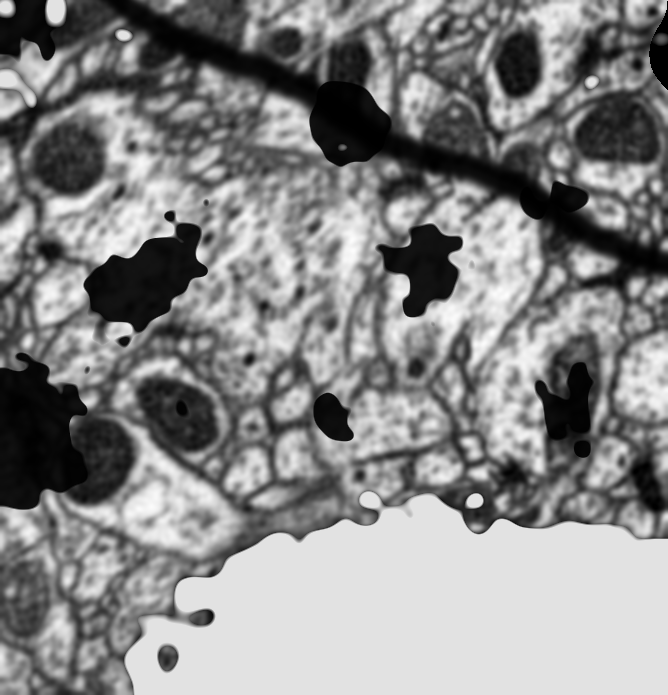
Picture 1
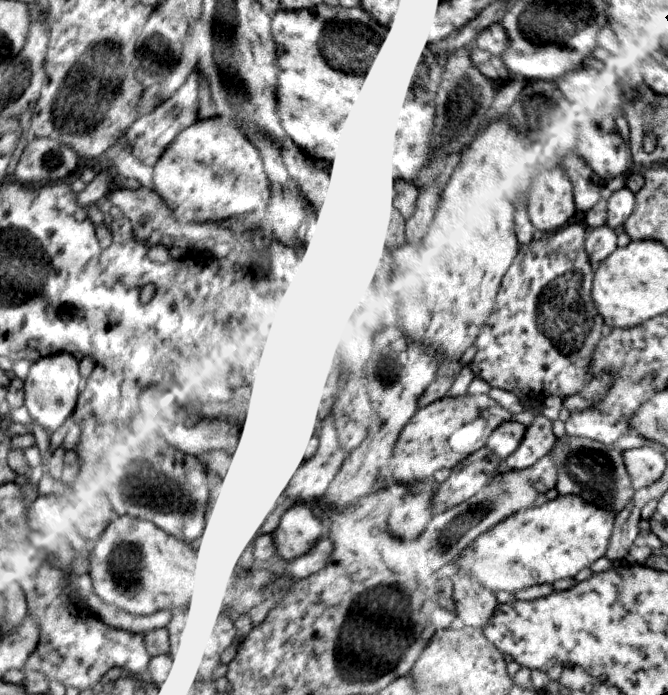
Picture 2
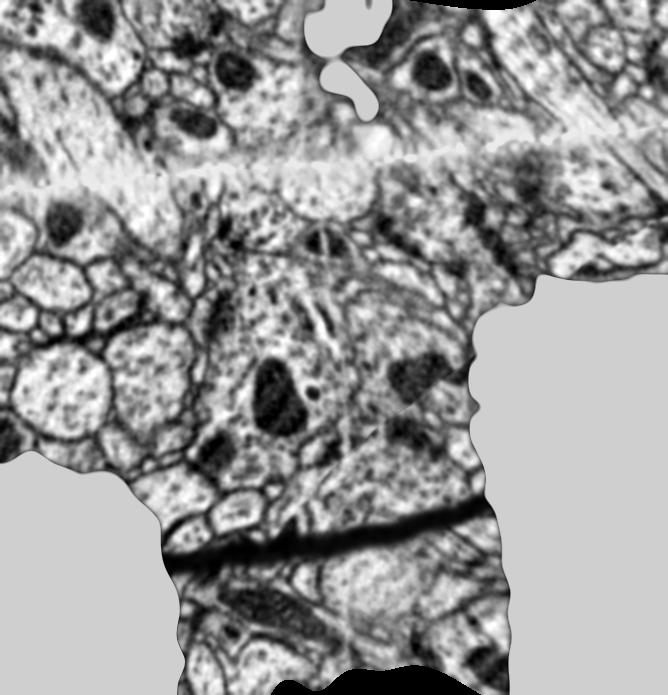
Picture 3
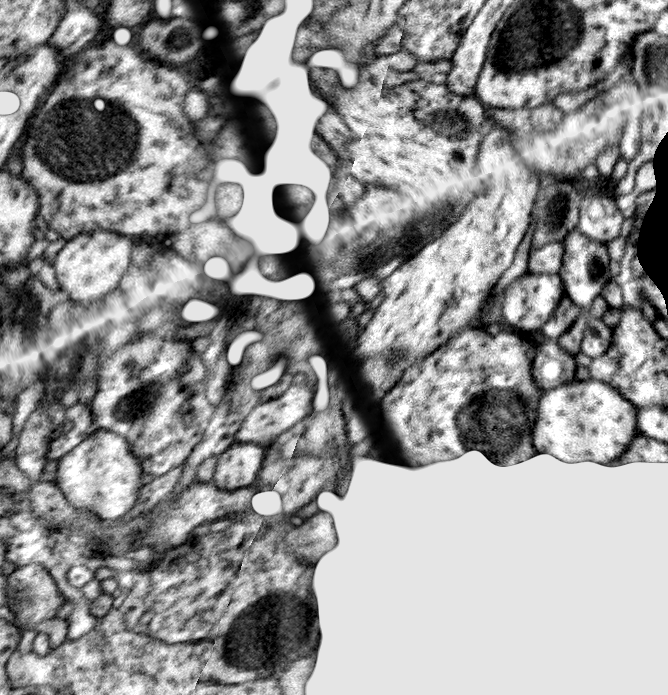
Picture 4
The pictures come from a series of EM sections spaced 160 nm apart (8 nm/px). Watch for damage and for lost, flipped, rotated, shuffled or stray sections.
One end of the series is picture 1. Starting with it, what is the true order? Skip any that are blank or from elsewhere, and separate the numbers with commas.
1, 2, 4, 3

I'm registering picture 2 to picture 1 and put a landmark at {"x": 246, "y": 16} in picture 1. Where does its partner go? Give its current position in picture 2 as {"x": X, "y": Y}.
{"x": 126, "y": 42}

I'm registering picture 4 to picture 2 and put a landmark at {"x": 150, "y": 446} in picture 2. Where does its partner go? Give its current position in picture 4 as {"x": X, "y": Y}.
{"x": 175, "y": 376}

